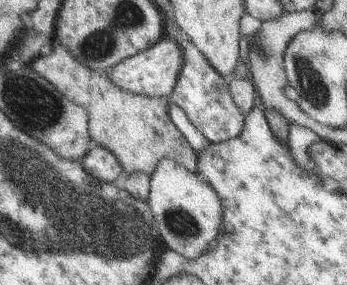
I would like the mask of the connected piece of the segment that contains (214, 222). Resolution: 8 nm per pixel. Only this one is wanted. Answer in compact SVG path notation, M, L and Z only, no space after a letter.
M162 159L151 173L151 207L164 247L176 251L188 260L201 257L209 249L222 224L222 205L218 192L197 171L189 171L174 159Z

